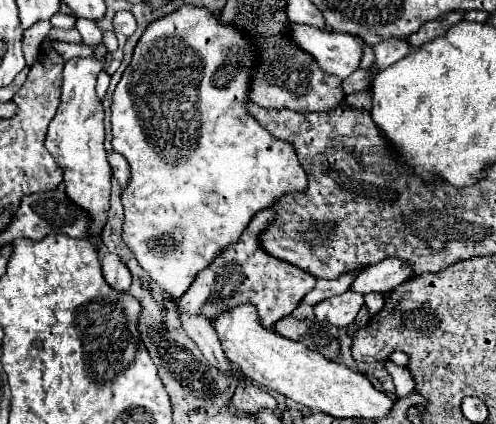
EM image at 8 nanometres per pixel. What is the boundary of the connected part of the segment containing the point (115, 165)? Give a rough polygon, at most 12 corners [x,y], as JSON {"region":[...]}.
{"region":[[108,151],[112,175],[126,187],[130,167],[122,155]]}

